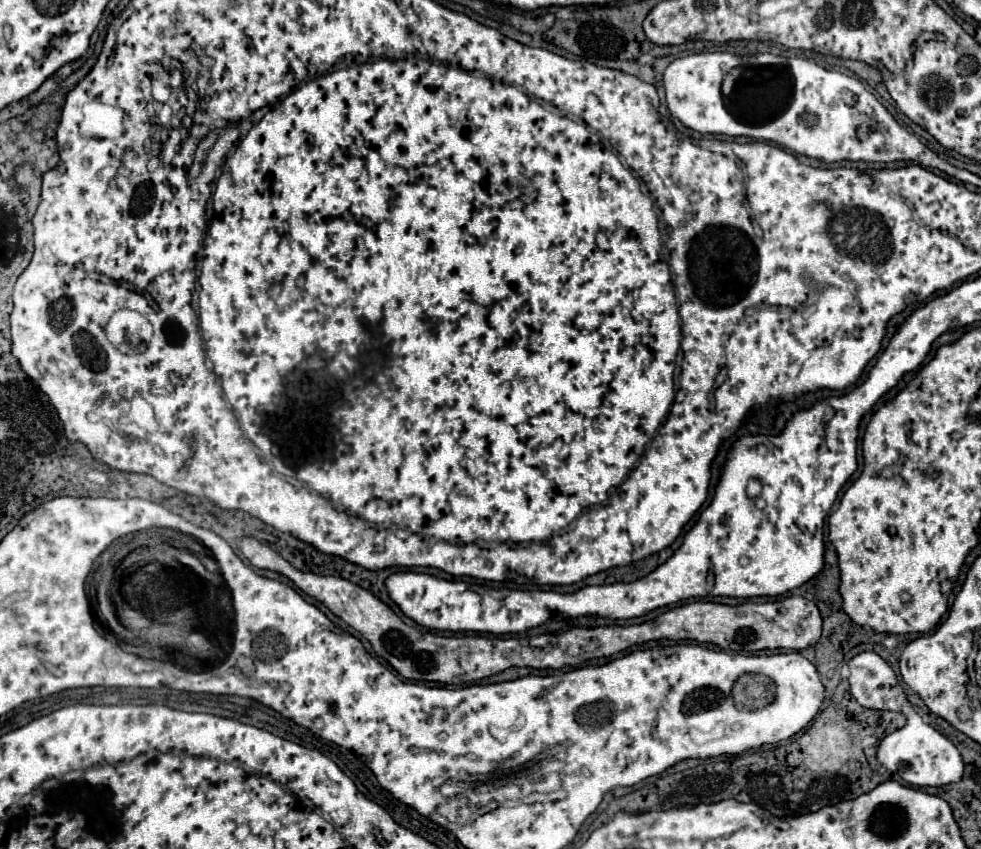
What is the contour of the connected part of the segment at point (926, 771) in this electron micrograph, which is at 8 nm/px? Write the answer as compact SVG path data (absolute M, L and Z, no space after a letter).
M910 706L908 722L902 730L890 734L880 742L878 746L878 762L888 768L890 772L900 774L900 778L908 784L916 786L946 786L952 782L960 782L964 774L964 762L958 752L958 748L944 738L940 732L936 732L932 726L928 726Z

